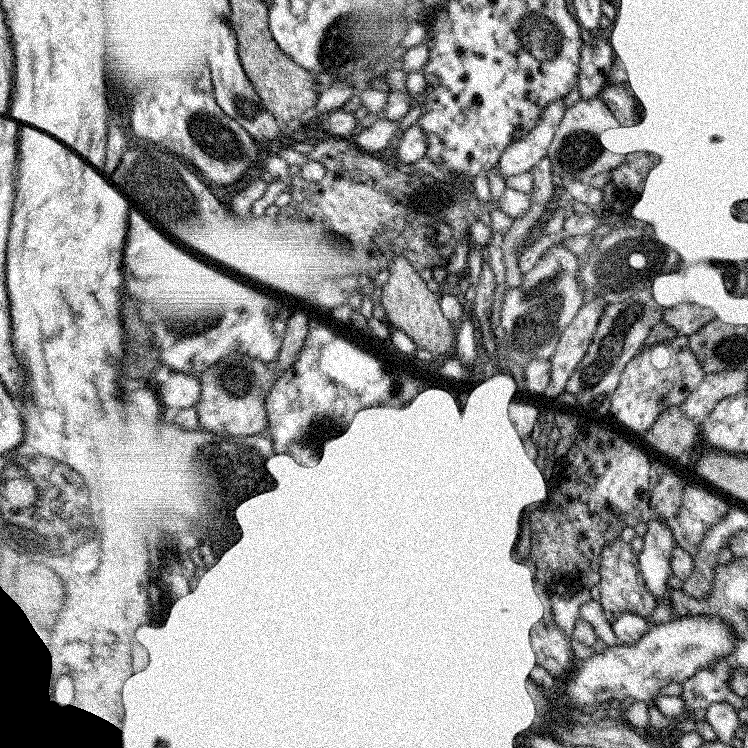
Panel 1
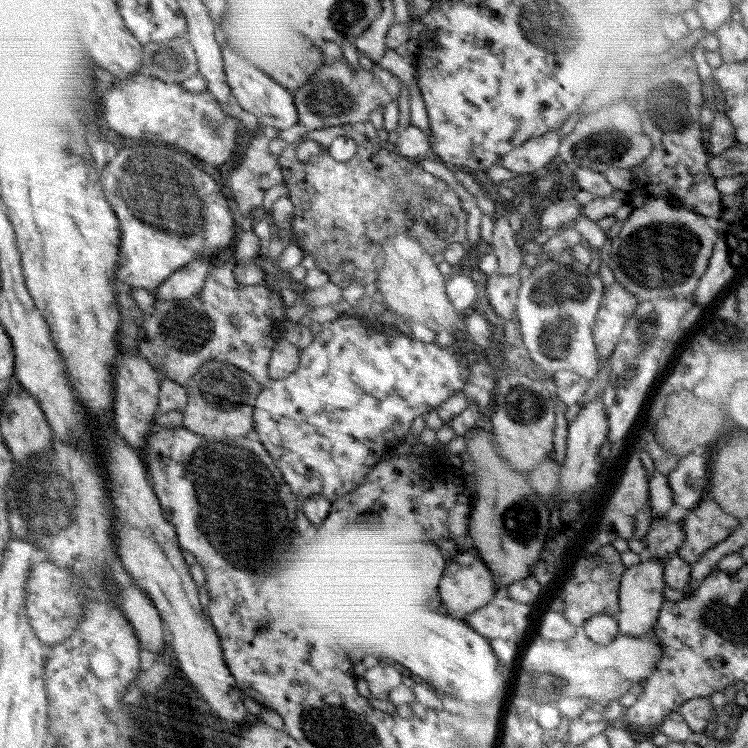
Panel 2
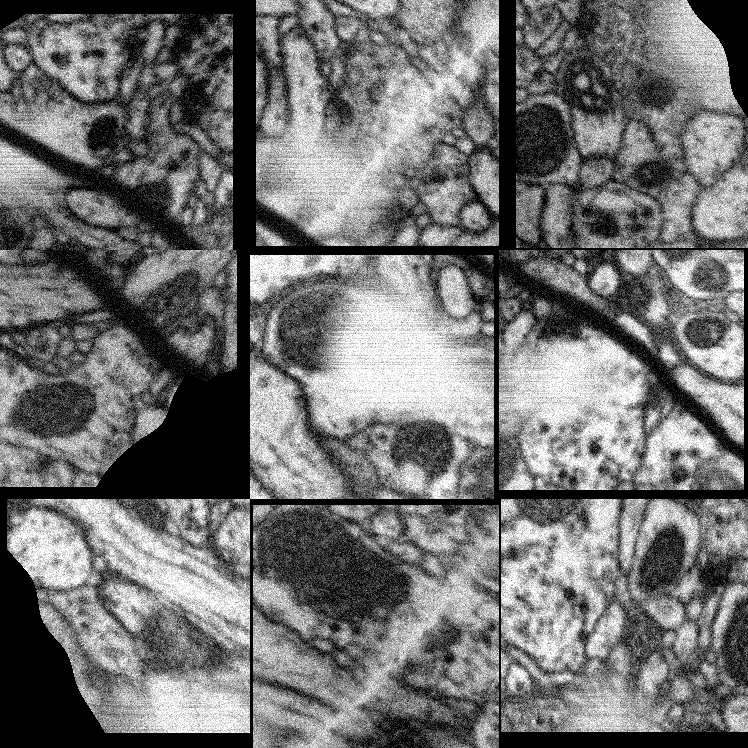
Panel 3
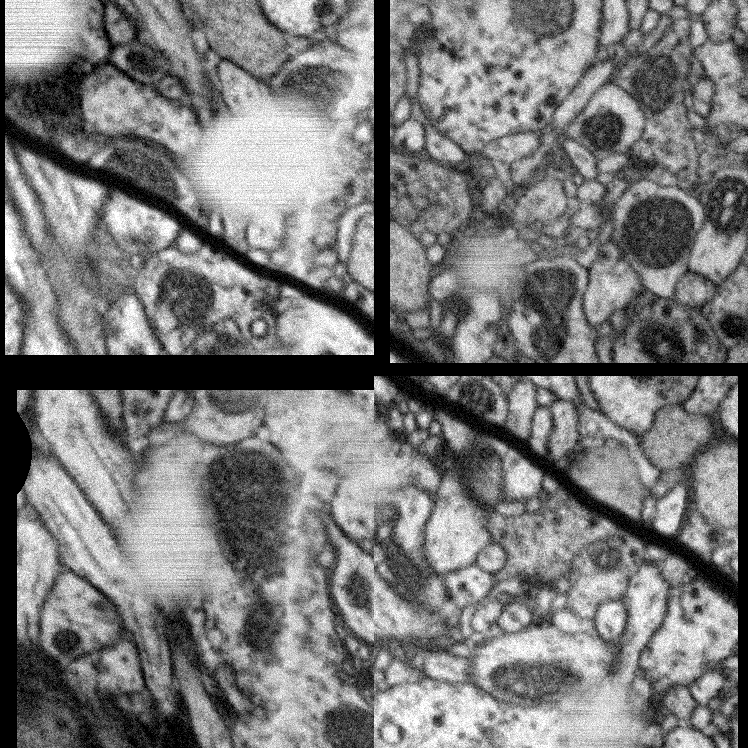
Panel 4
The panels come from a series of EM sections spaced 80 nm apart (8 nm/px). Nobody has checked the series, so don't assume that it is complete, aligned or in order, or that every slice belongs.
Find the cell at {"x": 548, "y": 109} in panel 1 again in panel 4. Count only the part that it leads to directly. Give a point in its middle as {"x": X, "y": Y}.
{"x": 510, "y": 149}

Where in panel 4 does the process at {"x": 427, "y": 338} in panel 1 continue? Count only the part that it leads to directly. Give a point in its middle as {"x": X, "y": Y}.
{"x": 395, "y": 266}

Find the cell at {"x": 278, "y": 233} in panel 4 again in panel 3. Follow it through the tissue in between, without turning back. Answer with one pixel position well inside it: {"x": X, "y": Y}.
{"x": 454, "y": 289}

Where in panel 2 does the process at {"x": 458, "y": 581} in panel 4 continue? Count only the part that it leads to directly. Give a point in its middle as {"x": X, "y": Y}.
{"x": 504, "y": 619}

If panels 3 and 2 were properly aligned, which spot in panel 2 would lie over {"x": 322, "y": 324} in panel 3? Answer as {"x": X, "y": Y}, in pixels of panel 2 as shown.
{"x": 156, "y": 183}

